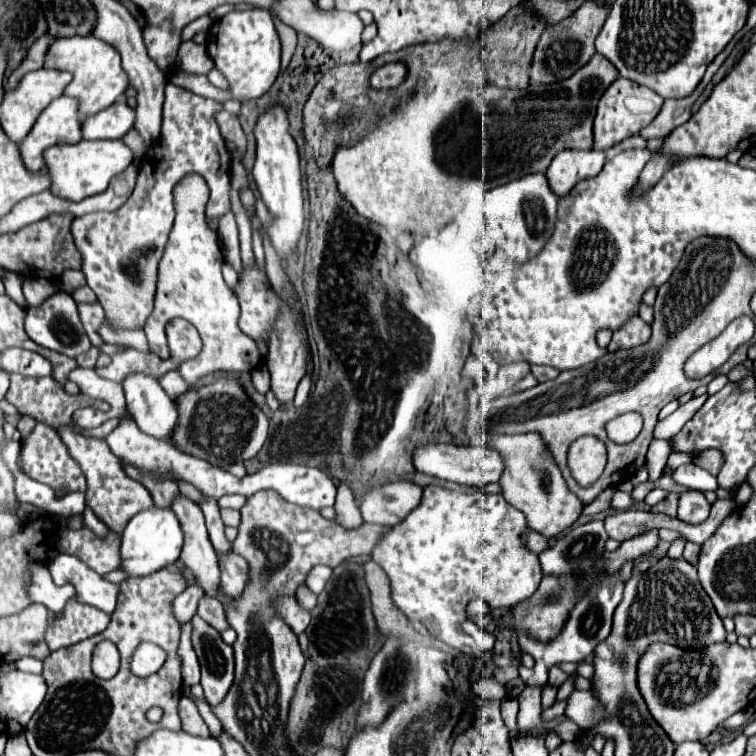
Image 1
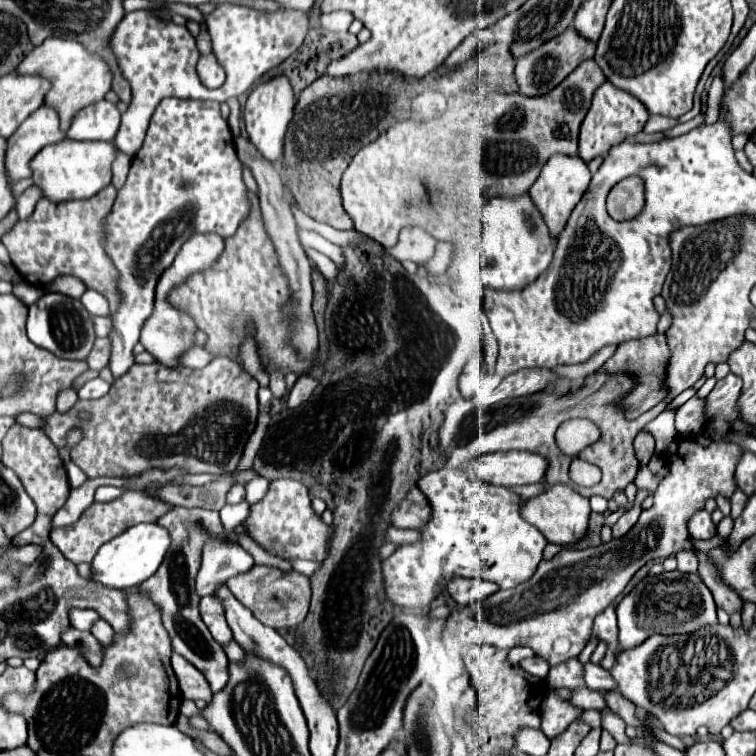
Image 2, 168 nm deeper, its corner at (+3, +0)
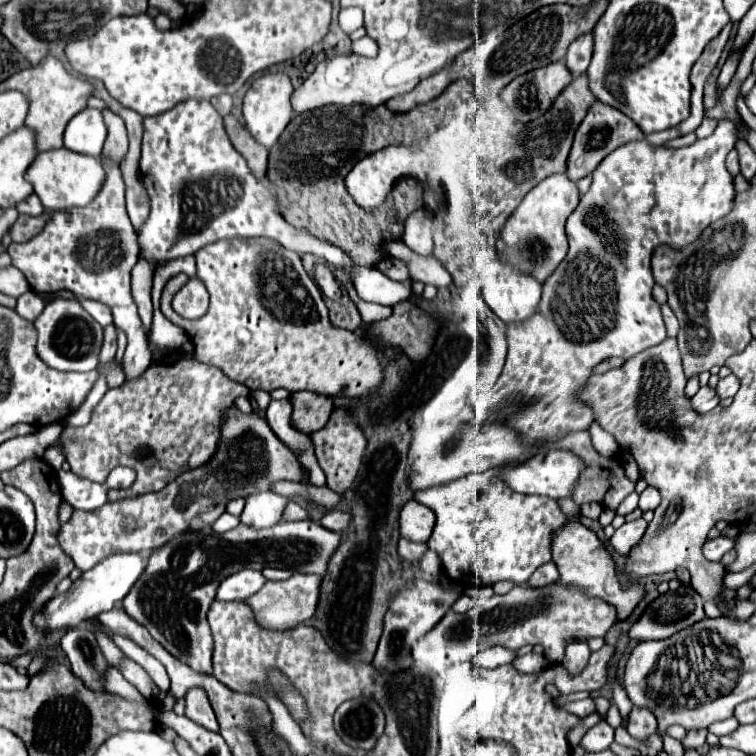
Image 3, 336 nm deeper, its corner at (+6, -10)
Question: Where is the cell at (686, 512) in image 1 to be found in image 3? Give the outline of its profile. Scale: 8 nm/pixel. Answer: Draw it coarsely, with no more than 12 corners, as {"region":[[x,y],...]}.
{"region":[[716,537],[704,543],[704,557],[720,563],[734,549],[736,537]]}

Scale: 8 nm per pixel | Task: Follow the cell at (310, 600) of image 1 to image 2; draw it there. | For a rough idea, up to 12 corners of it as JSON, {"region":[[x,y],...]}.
{"region":[[247,534],[239,544],[254,558],[255,564],[268,565],[285,573],[293,571],[289,562],[269,555]]}

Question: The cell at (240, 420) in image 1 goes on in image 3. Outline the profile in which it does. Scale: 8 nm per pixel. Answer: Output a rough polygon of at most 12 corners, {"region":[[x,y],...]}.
{"region":[[152,363],[60,435],[78,477],[154,493],[200,467],[248,387]]}

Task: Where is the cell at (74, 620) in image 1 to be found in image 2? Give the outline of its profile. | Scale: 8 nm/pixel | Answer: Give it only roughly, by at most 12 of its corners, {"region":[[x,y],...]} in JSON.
{"region":[[97,619],[91,633],[101,645],[113,641],[113,627]]}

